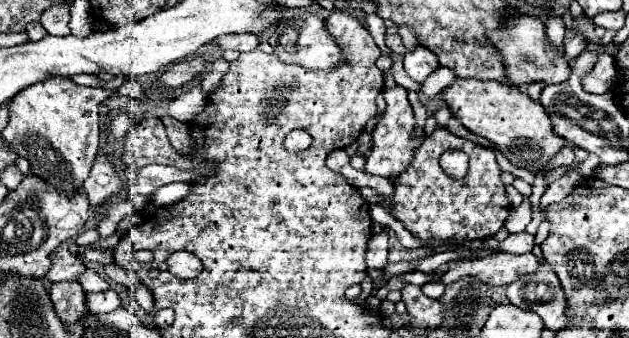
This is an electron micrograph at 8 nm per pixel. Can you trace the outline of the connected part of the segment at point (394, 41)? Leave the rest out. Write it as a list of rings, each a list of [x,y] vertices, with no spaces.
[[[396,33],[396,35],[386,35],[386,45],[400,57],[406,55],[406,47],[402,45],[402,37]]]

